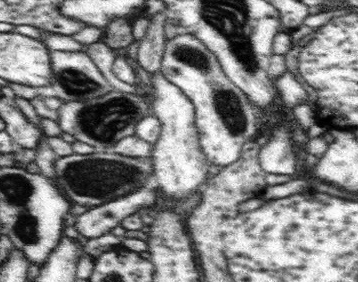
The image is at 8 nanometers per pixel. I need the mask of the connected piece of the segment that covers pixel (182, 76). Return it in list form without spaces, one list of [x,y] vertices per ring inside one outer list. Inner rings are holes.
[[[183,30],[174,37],[166,38],[160,74],[179,87],[193,103],[200,145],[210,165],[228,166],[238,159],[245,143],[254,139],[256,131],[261,128],[260,120],[256,118],[248,96],[226,77],[206,44]]]

